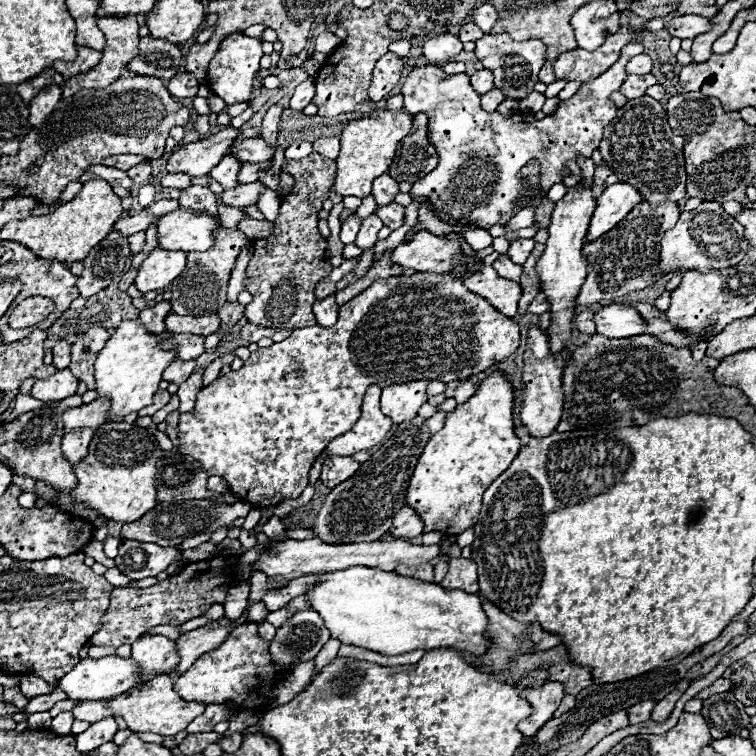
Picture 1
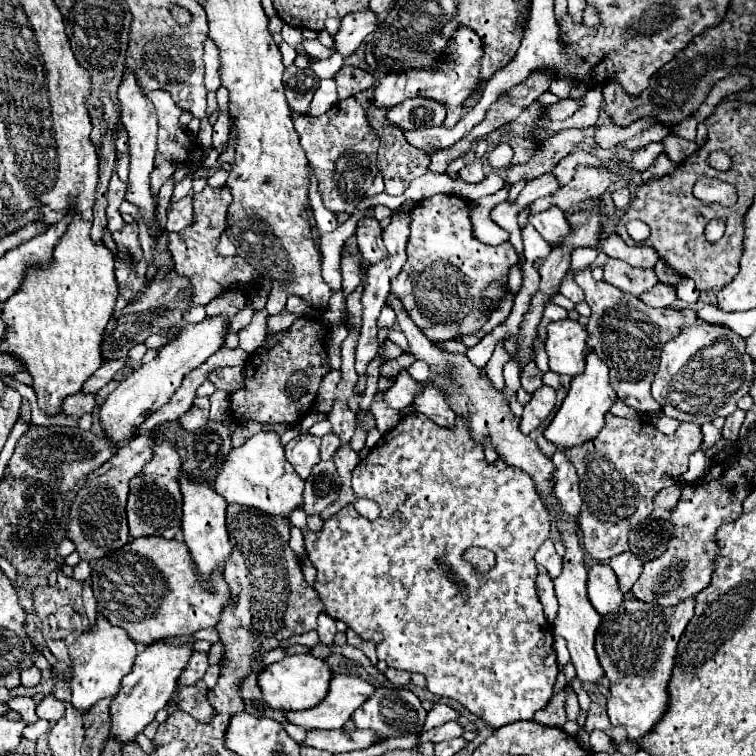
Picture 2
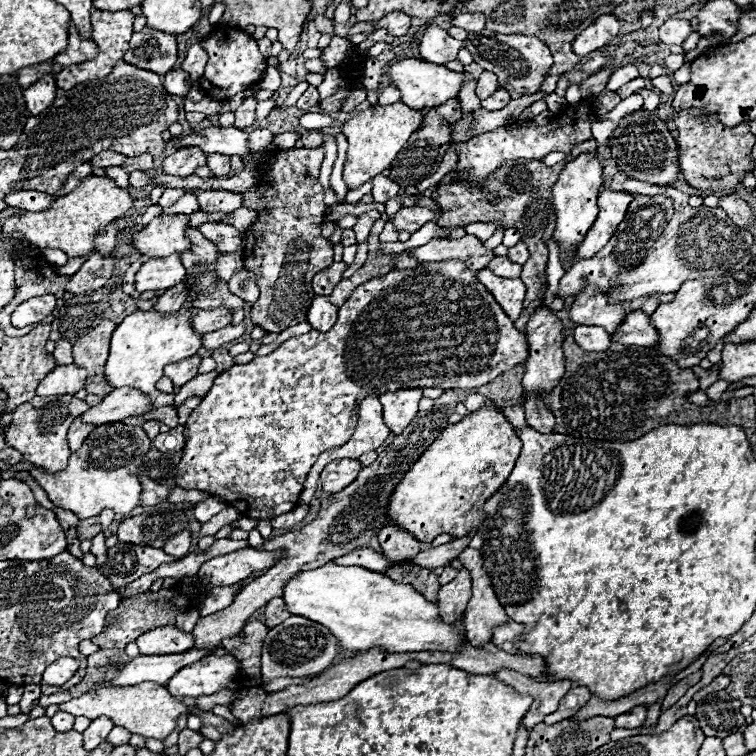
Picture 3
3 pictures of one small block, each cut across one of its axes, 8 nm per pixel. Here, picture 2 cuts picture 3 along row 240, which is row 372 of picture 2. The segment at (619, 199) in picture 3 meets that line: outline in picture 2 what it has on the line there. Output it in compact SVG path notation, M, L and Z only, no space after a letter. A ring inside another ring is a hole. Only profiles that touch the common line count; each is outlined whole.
M586 352L586 368L582 374L574 376L566 400L562 402L554 420L544 430L544 438L556 448L564 448L564 450L594 440L600 428L604 426L604 414L610 410L614 400L616 400L616 392L610 386L608 366L594 352Z

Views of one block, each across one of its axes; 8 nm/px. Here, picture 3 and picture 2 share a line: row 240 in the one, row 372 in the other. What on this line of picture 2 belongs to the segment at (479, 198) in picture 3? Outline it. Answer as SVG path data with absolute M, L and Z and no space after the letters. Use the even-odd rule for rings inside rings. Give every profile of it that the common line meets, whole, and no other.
M534 360L528 362L526 368L522 370L520 382L522 382L522 388L524 388L526 392L530 392L530 394L542 386L542 372L538 370L538 366L536 366Z

